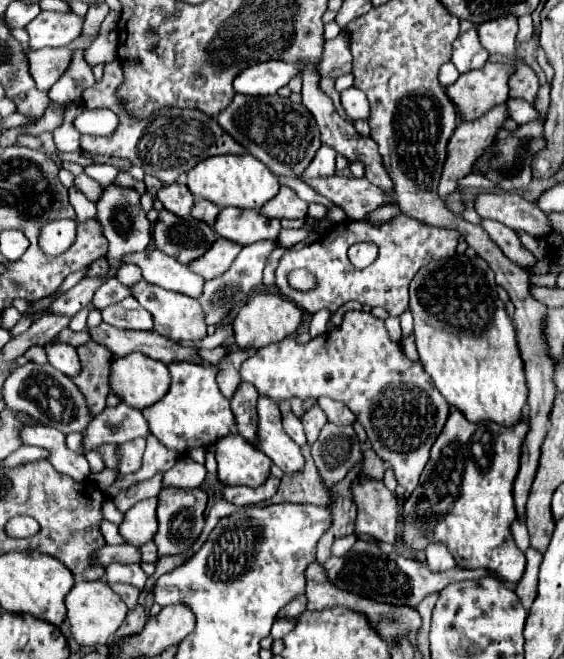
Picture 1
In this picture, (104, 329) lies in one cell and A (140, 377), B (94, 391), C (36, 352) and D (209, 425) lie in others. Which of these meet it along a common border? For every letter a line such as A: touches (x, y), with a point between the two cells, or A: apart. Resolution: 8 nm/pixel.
A: touches (144, 354)
B: touches (101, 346)
C: apart
D: touches (186, 360)

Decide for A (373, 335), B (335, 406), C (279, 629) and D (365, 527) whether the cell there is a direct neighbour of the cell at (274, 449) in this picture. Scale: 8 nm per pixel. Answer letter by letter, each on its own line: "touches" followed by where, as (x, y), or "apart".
A: touches (269, 398)
B: apart
C: apart
D: apart

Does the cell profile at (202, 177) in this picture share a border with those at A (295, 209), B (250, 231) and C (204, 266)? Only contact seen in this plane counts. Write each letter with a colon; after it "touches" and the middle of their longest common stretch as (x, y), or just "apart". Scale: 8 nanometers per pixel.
A: touches (271, 199)
B: touches (240, 207)
C: apart

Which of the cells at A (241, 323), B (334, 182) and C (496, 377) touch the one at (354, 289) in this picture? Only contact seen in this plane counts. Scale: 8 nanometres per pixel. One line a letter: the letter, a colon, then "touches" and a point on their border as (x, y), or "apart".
A: touches (289, 300)
B: touches (355, 219)
C: touches (418, 270)

